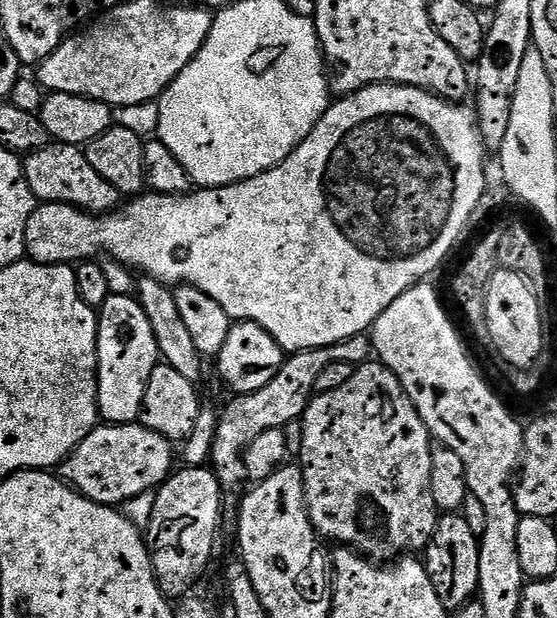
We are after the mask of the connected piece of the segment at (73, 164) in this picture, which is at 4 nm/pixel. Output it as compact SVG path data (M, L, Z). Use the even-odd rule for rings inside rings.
M51 142L40 150L25 153L22 169L32 186L35 201L48 204L72 204L84 212L105 214L120 204L120 193L88 162L85 151L76 144Z

